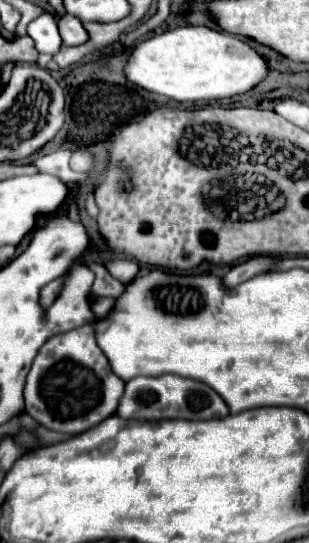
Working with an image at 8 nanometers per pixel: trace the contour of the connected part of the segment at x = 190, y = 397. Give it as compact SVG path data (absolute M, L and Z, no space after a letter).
M176 374L164 376L138 376L126 382L126 392L118 406L120 418L134 420L164 420L164 418L184 418L184 420L212 420L224 418L230 410L222 396L208 384L192 378L182 378Z

